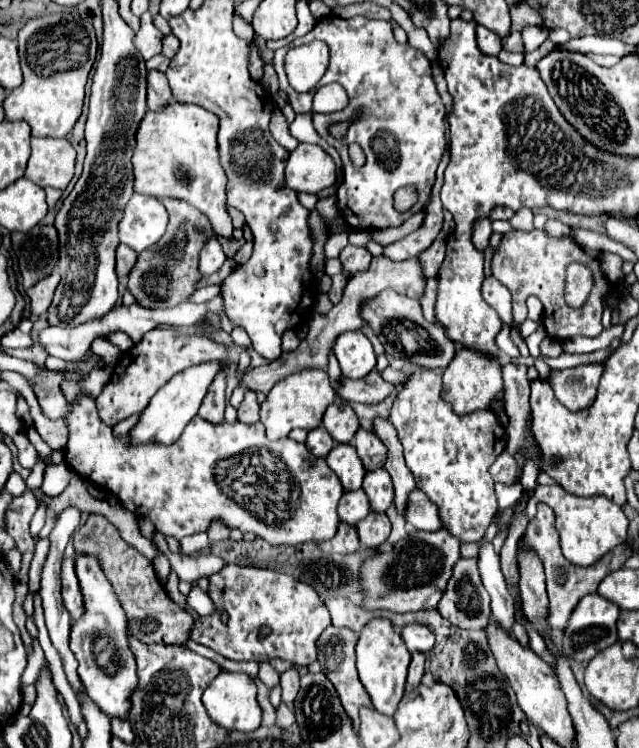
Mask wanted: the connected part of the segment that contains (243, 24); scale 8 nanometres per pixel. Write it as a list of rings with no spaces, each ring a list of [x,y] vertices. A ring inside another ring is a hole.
[[[236,13],[233,14],[233,30],[238,37],[249,41],[253,40],[252,26]]]

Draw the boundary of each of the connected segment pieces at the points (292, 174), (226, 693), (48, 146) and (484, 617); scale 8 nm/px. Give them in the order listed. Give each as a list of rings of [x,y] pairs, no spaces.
[[[299,143],[299,147],[291,151],[285,169],[285,185],[289,189],[299,193],[319,193],[331,187],[335,179],[333,157],[319,145]]]
[[[221,671],[203,693],[203,705],[211,721],[227,731],[255,731],[261,727],[261,707],[257,703],[257,687],[245,673]]]
[[[31,137],[31,157],[27,161],[25,177],[37,183],[39,187],[65,189],[75,173],[75,149],[67,139],[53,137]]]
[[[477,557],[459,559],[455,563],[451,581],[447,583],[447,591],[443,601],[439,601],[439,613],[461,629],[487,629],[491,623],[491,609],[489,609],[489,593],[481,583],[481,575],[477,569]]]

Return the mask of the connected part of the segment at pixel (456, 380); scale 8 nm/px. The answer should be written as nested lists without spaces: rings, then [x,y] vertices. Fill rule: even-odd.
[[[459,347],[451,365],[443,373],[443,399],[449,401],[455,413],[459,415],[465,415],[477,409],[489,409],[491,399],[499,395],[501,389],[503,389],[503,381],[501,381],[499,359],[485,355],[481,351],[475,351],[475,349]]]

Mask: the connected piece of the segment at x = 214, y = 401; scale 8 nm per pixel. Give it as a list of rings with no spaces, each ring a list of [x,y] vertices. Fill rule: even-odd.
[[[217,373],[217,377],[213,379],[213,383],[201,403],[199,415],[211,423],[219,423],[219,421],[223,421],[223,411],[225,411],[225,377],[223,377],[223,373]]]

